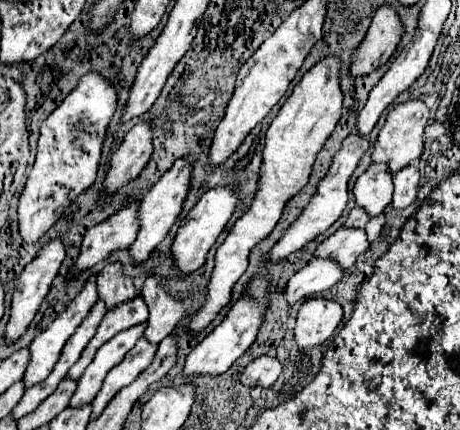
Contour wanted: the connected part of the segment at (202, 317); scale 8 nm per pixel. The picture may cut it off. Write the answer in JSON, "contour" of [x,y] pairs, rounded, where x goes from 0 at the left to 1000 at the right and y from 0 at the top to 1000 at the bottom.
{"contour":[[[715,130],[702,144],[685,149],[672,167],[663,167],[659,186],[637,205],[633,223],[620,233],[620,247],[611,247],[607,265],[580,302],[580,335],[572,349],[572,377],[563,395],[559,451],[541,488],[502,526],[489,563],[472,577],[467,619],[459,633],[459,651],[450,660],[450,698],[407,749],[411,772],[441,772],[454,758],[454,749],[476,730],[476,721],[498,707],[507,660],[537,628],[537,595],[546,577],[593,540],[620,474],[667,428],[689,353],[698,349],[698,340],[737,284],[741,233],[746,223],[737,205],[737,135]]]}

